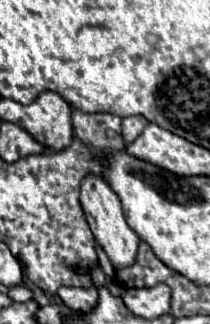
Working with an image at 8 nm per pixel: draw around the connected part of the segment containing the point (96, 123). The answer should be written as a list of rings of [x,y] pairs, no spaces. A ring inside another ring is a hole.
[[[73,111],[73,129],[75,135],[93,149],[121,151],[125,141],[121,135],[121,119],[111,113],[83,113]]]

